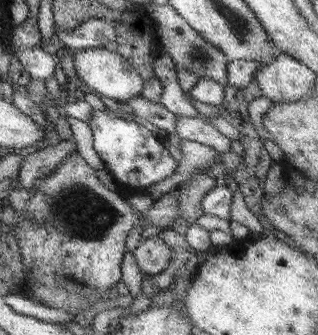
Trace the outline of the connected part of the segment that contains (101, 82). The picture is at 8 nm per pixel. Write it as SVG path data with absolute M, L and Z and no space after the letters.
M103 47L83 48L75 51L74 68L77 76L96 92L100 92L109 103L120 103L121 100L129 100L133 96L141 95L141 90L145 86L139 71L123 55L109 51Z

